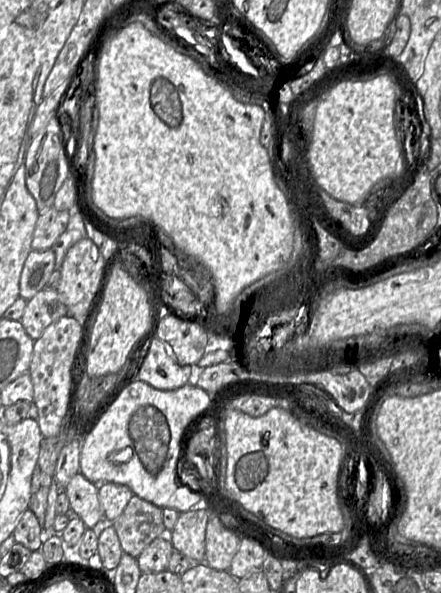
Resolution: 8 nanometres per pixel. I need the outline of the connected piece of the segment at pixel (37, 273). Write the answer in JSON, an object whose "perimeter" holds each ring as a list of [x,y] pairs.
{"perimeter":[[[52,248],[42,251],[33,250],[23,265],[19,281],[19,295],[30,300],[53,280],[55,254]]]}

